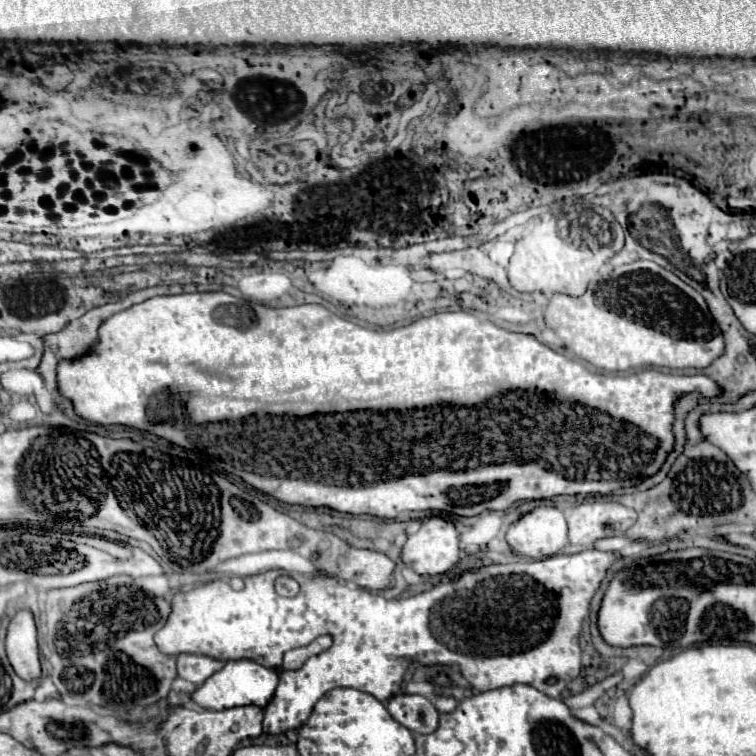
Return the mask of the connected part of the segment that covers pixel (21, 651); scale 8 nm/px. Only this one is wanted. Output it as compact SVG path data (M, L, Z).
M27 609L15 615L15 663L11 663L11 667L25 681L35 681L41 677L37 627L33 613Z

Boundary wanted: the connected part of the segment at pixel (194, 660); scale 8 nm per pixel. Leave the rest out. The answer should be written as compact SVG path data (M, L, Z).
M189 653L177 655L177 675L195 685L205 683L205 679L209 679L213 673L221 671L223 665L225 665L225 661L205 657L205 655L189 655Z

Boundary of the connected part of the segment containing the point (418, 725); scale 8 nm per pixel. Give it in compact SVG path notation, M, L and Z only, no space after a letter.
M399 693L389 699L387 711L397 719L397 723L409 727L413 733L433 733L439 723L439 713L435 705L423 695Z

